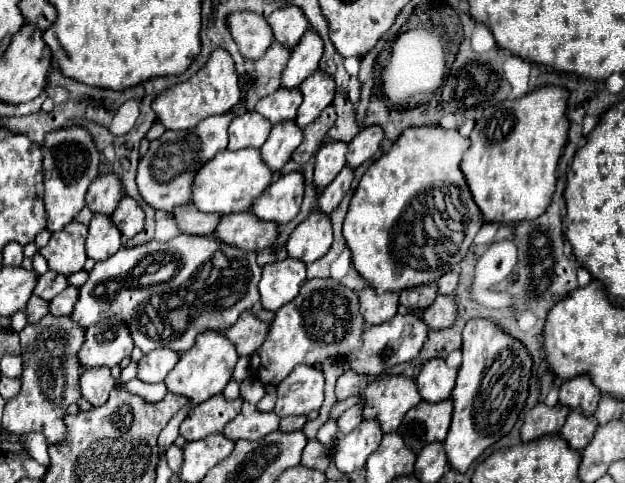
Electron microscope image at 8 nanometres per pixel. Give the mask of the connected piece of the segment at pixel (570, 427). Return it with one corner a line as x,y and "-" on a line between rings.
575,408
569,412
567,422
561,428
561,436
569,442
571,448
583,450
591,442
597,428
599,428
599,422
593,416
585,416
579,408

